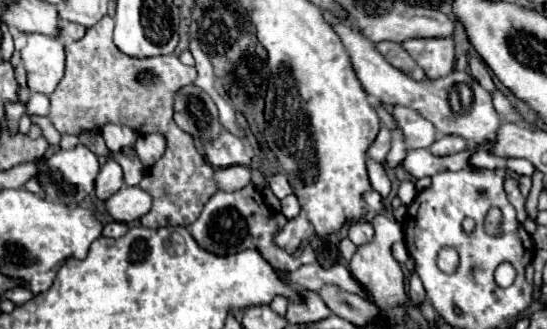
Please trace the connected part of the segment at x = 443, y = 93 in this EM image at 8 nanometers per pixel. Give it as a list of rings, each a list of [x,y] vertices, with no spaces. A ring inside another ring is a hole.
[[[335,22],[331,24],[333,30],[337,32],[337,36],[341,38],[343,46],[347,48],[349,56],[351,56],[351,64],[355,68],[355,74],[359,78],[359,82],[363,84],[365,92],[375,96],[379,102],[383,102],[385,106],[409,106],[413,110],[417,110],[423,118],[427,118],[429,122],[433,122],[433,126],[441,132],[441,134],[455,134],[455,136],[461,136],[465,138],[467,142],[473,142],[473,144],[483,144],[487,142],[489,138],[495,136],[501,120],[499,120],[499,114],[495,112],[493,104],[491,104],[491,94],[481,88],[467,72],[457,72],[453,70],[449,76],[445,78],[437,78],[437,80],[427,80],[427,82],[415,82],[411,78],[407,78],[407,74],[403,74],[401,70],[393,68],[373,46],[373,42],[369,42],[367,38],[363,38],[357,30],[351,30],[349,24],[343,24],[343,22]],[[459,82],[473,82],[471,90],[473,90],[473,106],[467,114],[455,114],[449,106],[449,92],[455,84]]]

